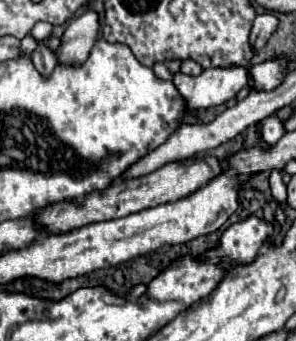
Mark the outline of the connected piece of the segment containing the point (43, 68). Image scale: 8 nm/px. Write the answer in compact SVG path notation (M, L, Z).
M38 44L34 56L36 56L36 68L38 68L44 76L48 76L48 74L54 70L54 66L56 66L56 52L50 50L50 48L44 46L44 44Z

